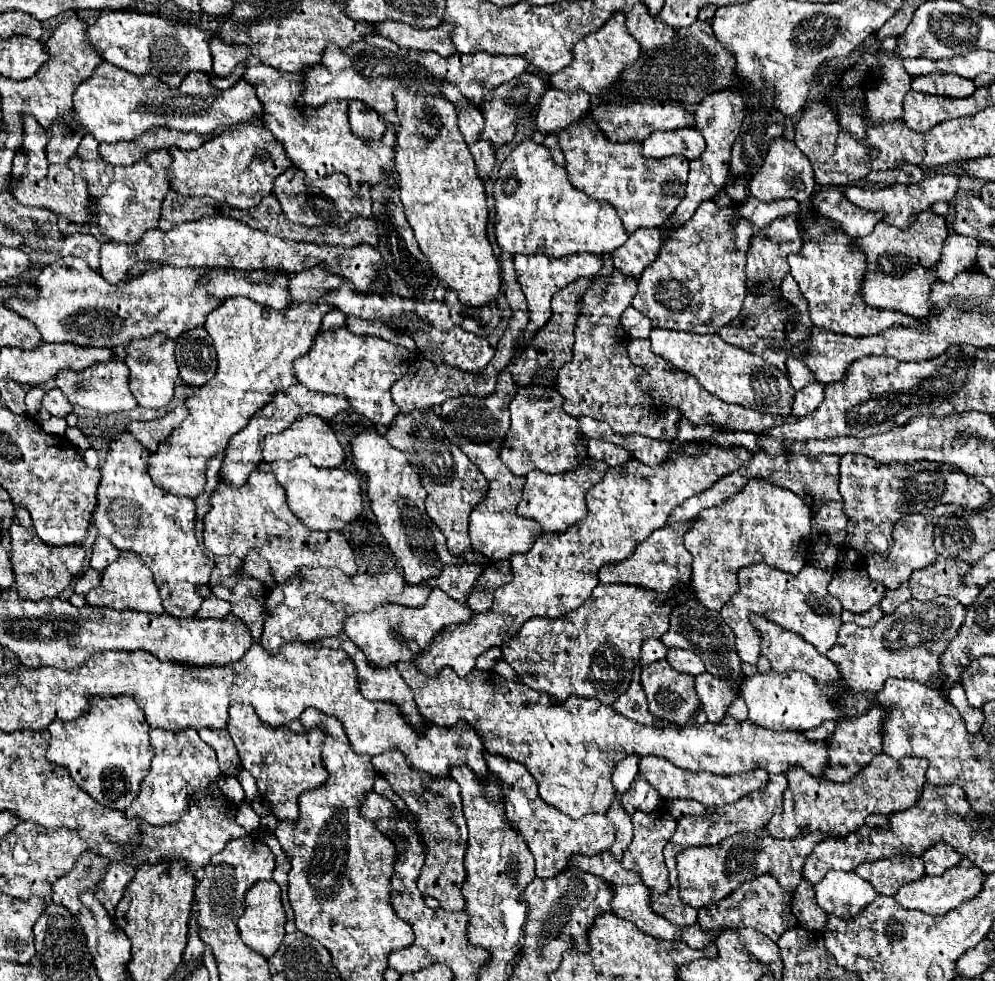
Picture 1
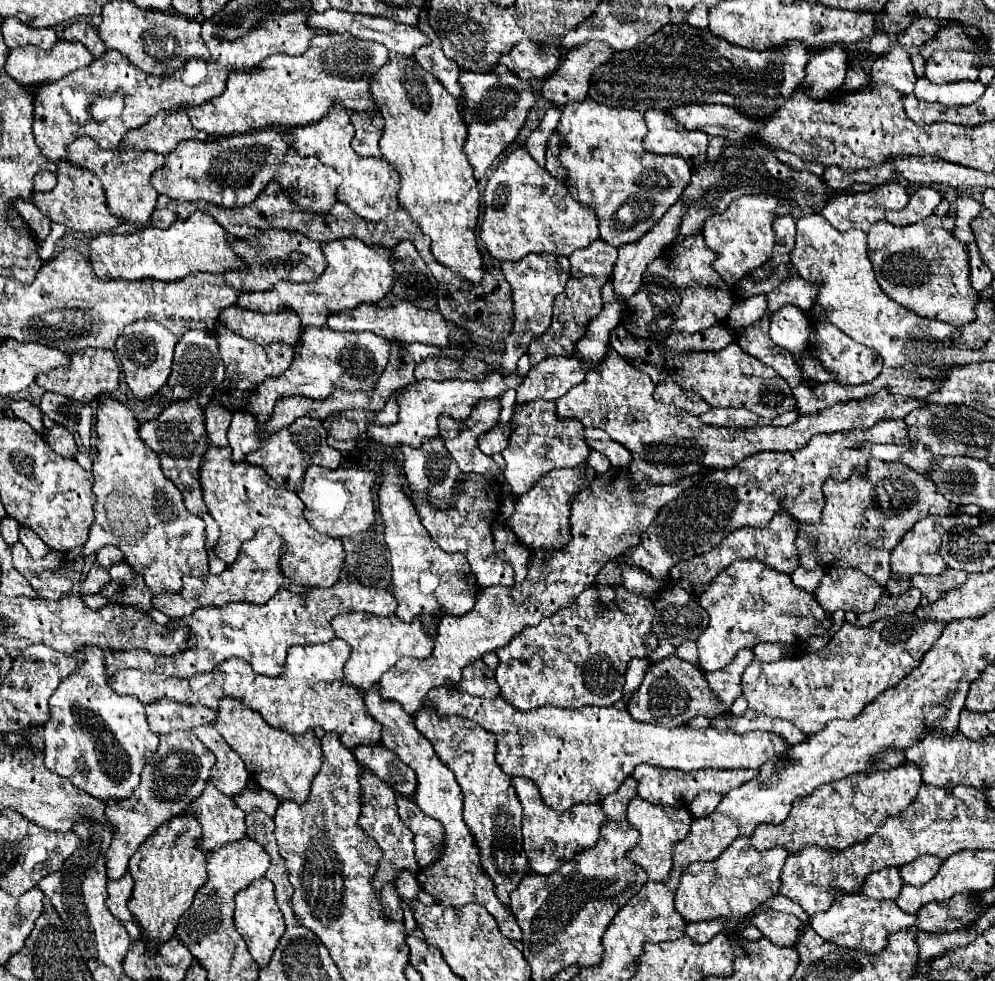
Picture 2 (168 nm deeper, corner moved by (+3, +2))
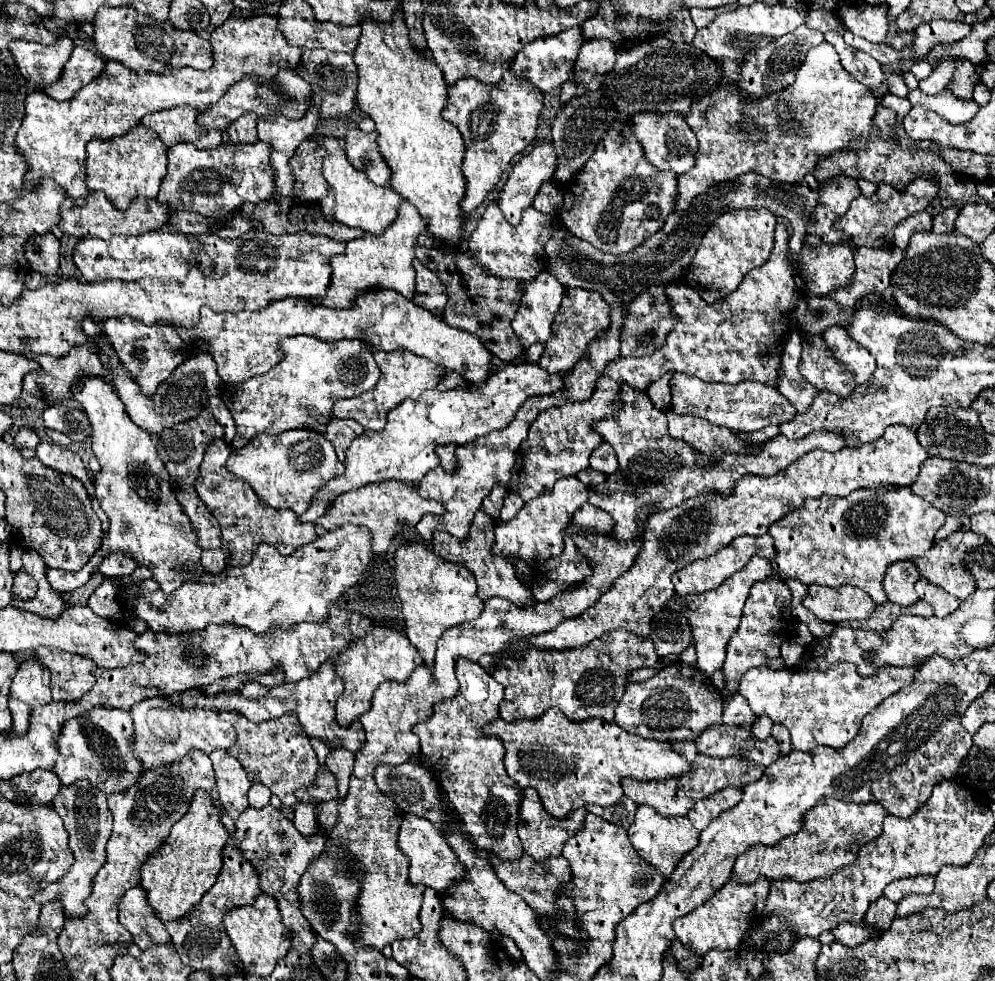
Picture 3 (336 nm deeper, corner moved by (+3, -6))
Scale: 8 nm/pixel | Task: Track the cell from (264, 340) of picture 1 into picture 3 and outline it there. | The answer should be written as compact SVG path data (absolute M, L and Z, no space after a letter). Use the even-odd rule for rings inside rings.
M401 202L399 218L385 230L383 236L365 234L363 238L347 242L343 254L331 258L331 266L335 268L331 274L331 284L327 294L321 298L313 298L313 304L325 304L329 308L349 308L357 300L359 294L371 288L391 288L405 298L413 298L415 294L415 270L411 266L413 248L417 244L417 234L427 230L427 222L419 216L417 208L409 202Z

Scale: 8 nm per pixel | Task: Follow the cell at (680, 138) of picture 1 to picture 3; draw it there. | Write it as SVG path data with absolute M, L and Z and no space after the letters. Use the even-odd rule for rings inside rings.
M641 112L635 114L631 120L631 130L639 138L643 152L647 160L657 168L657 170L673 170L677 174L685 174L695 166L695 156L697 156L697 138L693 130L687 126L685 118L679 114L655 114L655 112Z

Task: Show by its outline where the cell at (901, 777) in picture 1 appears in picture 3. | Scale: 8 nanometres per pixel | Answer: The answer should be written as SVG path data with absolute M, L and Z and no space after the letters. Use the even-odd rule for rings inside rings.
M823 798L817 806L813 806L813 810L805 814L803 828L797 834L783 838L777 842L777 846L753 846L753 850L741 854L733 868L735 880L741 884L751 884L761 874L769 880L795 878L797 882L831 878L837 870L855 862L861 846L881 834L885 816L887 814L883 806L877 806L877 802L851 804L835 798Z

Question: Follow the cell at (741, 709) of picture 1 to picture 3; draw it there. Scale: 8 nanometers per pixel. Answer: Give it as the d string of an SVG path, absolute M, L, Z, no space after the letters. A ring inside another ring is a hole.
M735 694L733 698L725 700L725 710L723 710L723 722L725 724L735 724L735 726L747 726L755 722L755 714L751 712L749 704L745 702L745 698L741 698L739 694Z

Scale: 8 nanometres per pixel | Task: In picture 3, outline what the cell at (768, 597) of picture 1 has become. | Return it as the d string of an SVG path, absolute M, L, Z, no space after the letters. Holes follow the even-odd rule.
M753 556L751 562L739 570L737 574L729 576L717 590L709 590L697 596L673 596L667 602L667 608L675 610L675 612L683 612L693 628L693 642L695 642L695 650L697 653L696 667L705 672L707 677L713 676L717 670L721 670L723 662L725 662L725 646L729 644L729 638L737 632L741 614L743 614L743 606L745 600L749 596L749 590L755 582L761 582L765 578L771 576L771 564L761 558L761 556Z

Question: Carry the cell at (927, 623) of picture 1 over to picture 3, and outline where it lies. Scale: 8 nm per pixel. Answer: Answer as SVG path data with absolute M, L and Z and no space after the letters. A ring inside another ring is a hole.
M839 662L829 666L825 672L821 670L769 670L769 666L759 666L749 670L739 684L739 694L749 702L751 710L755 712L755 716L769 716L773 720L773 724L783 724L789 734L791 734L791 744L797 750L811 750L817 744L825 744L831 748L841 748L845 746L851 738L857 736L859 726L863 716L867 716L873 708L877 708L887 696L891 696L893 692L899 692L901 688L909 686L915 678L915 670L917 666L911 666L909 670L901 668L901 666L881 666L881 670L877 670L877 674L869 676L869 678L861 678L857 674L857 666L847 664L847 662Z

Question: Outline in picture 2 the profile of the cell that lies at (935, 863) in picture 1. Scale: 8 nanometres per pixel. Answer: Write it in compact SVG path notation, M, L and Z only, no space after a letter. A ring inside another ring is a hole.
M921 856L917 860L913 860L911 864L905 864L901 866L901 878L903 878L903 884L909 884L909 886L923 886L927 884L939 870L941 866L941 860L939 858L933 858L933 856Z

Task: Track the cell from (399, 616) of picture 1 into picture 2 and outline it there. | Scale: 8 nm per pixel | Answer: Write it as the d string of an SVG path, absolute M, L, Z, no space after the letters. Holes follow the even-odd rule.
M339 614L333 618L333 630L337 638L345 640L353 652L345 664L345 684L355 686L365 694L379 682L381 674L389 670L399 658L429 658L433 650L433 636L425 634L421 622L405 622L399 616L373 616L373 614Z

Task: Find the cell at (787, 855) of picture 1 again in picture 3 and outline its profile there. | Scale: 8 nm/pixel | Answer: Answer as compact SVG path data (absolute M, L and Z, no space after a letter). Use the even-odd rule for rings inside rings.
M731 876L729 882L713 894L713 898L709 898L705 904L697 906L689 914L685 914L685 918L677 918L677 922L673 922L675 936L687 948L695 950L701 956L713 948L717 948L717 950L737 948L741 938L745 936L745 932L763 914L767 894L769 894L769 882L765 882L765 878L757 878L757 882L753 882L753 886L745 886L745 884L739 884Z

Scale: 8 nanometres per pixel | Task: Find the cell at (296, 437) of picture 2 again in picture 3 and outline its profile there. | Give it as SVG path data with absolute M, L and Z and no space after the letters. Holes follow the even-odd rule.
M289 430L277 436L257 434L249 446L243 446L229 456L227 468L231 474L245 480L269 506L291 508L297 516L301 516L311 506L317 490L321 490L321 486L325 486L331 478L343 474L345 464L337 458L335 448L323 434L317 434L315 430Z

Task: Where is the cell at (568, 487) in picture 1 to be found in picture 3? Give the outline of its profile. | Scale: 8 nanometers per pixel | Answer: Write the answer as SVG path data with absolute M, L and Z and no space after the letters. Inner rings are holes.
M575 476L557 480L553 492L525 502L525 506L513 520L509 520L505 524L497 524L493 552L499 556L501 554L521 556L531 568L539 566L541 562L545 562L551 556L559 556L565 546L563 530L567 528L573 512L579 510L587 502L589 494L591 494L591 488L585 486L583 482L579 482L579 478L575 478Z

